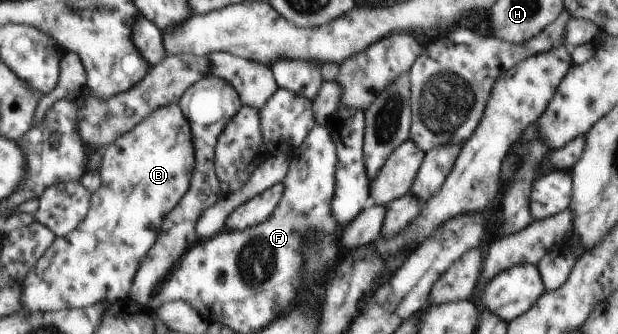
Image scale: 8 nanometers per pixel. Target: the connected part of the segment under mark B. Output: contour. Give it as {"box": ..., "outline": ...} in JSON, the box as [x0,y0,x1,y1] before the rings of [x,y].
{"box":[23,104,196,313],"outline":[[[179,104],[165,105],[164,107],[155,109],[150,115],[147,115],[140,121],[136,127],[127,131],[124,135],[118,136],[118,139],[116,139],[114,143],[107,145],[104,149],[104,153],[106,154],[106,161],[102,161],[99,169],[101,185],[100,188],[93,193],[92,207],[89,208],[88,215],[85,217],[80,227],[73,229],[68,236],[56,236],[56,241],[46,249],[46,253],[37,261],[37,265],[33,271],[29,272],[29,277],[26,280],[25,289],[23,290],[23,302],[25,303],[24,308],[26,311],[32,311],[32,313],[38,313],[38,311],[42,311],[42,313],[58,312],[64,309],[78,309],[93,306],[100,304],[104,300],[106,300],[109,305],[124,301],[129,295],[133,281],[136,279],[141,260],[148,255],[150,249],[152,249],[157,241],[158,231],[160,231],[161,225],[163,224],[162,217],[168,216],[169,213],[173,211],[174,207],[178,205],[178,201],[184,199],[185,193],[189,191],[190,179],[196,161],[195,149],[189,120]]]}

